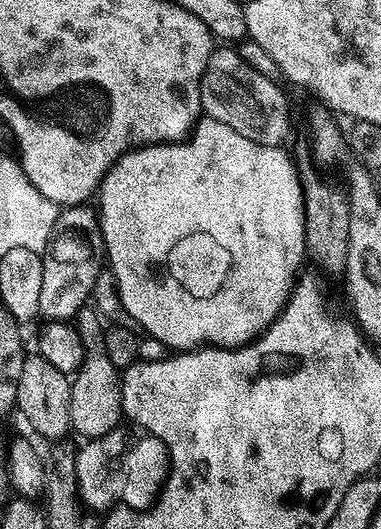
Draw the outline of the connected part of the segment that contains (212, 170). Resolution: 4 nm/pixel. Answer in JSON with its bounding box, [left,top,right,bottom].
[97,118,306,350]

